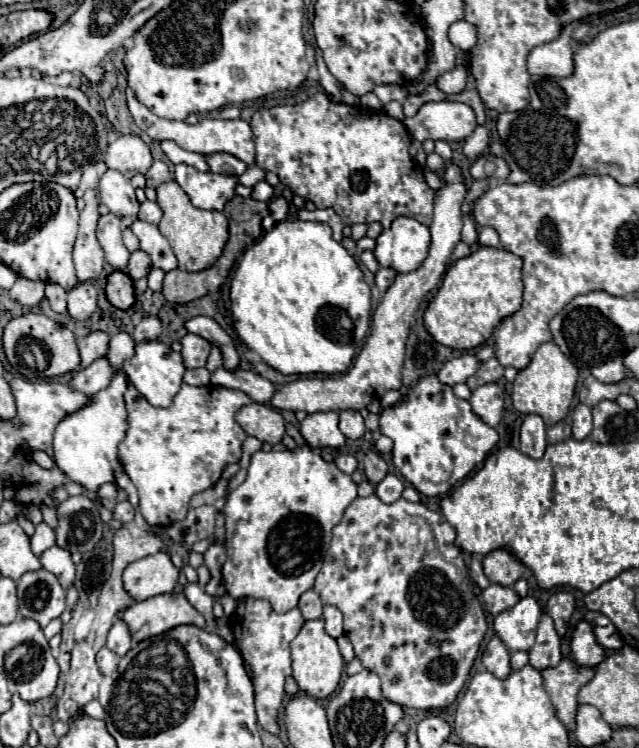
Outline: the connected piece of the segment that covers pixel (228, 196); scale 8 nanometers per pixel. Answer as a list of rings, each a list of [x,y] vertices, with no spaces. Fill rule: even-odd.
[[[178,164],[174,168],[174,180],[190,196],[196,208],[218,212],[222,212],[226,202],[234,198],[238,186],[238,176],[200,172],[186,164]]]

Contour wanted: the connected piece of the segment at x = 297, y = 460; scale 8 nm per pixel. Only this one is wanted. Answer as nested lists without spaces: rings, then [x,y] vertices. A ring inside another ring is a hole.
[[[274,448],[270,452],[254,452],[246,480],[228,494],[224,506],[228,560],[222,566],[222,576],[226,592],[234,600],[244,596],[264,598],[278,614],[296,608],[298,598],[312,588],[314,578],[322,568],[324,554],[332,540],[332,528],[342,520],[344,510],[352,504],[354,498],[356,484],[348,474],[340,472],[336,464],[324,462],[320,452],[310,448],[298,448],[296,452],[282,448]]]

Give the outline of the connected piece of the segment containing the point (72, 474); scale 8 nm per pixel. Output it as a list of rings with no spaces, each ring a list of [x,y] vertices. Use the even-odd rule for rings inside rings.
[[[116,370],[110,384],[96,392],[86,406],[68,414],[60,420],[54,430],[54,460],[56,466],[64,472],[68,482],[76,482],[98,494],[100,486],[106,482],[116,484],[116,470],[122,470],[122,462],[118,458],[118,444],[124,440],[128,430],[128,412],[124,408],[124,390],[128,386],[128,378],[124,370]]]

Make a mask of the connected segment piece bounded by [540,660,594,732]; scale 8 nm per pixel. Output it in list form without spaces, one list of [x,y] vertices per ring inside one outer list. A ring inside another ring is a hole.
[[[562,660],[556,668],[544,668],[540,674],[558,720],[568,732],[576,732],[576,694],[594,676],[594,668],[576,668],[570,660]]]

